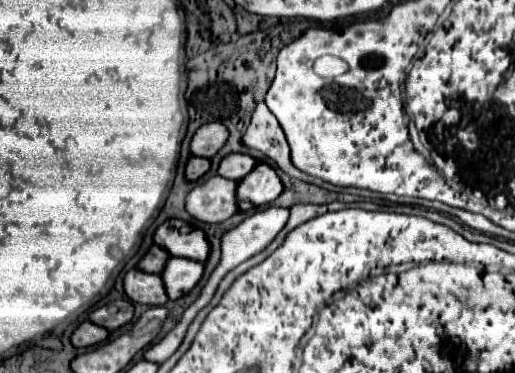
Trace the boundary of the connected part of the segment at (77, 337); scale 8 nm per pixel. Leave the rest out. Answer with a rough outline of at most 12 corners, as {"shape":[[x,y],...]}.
{"shape":[[81,322],[73,334],[75,348],[87,348],[107,338],[107,330]]}

